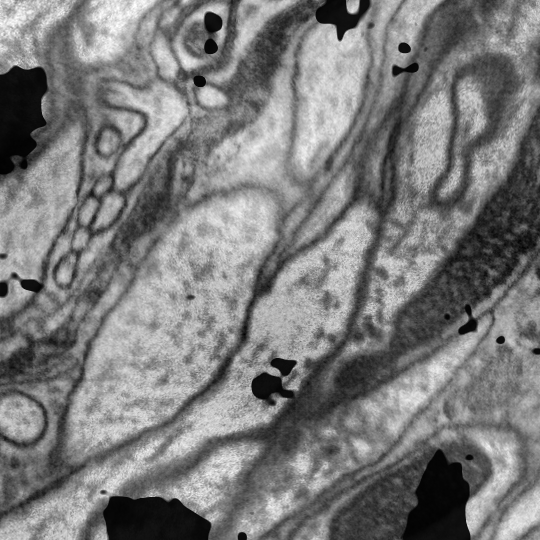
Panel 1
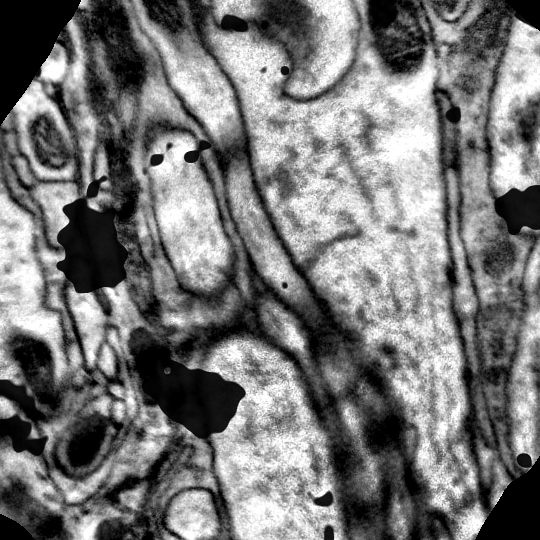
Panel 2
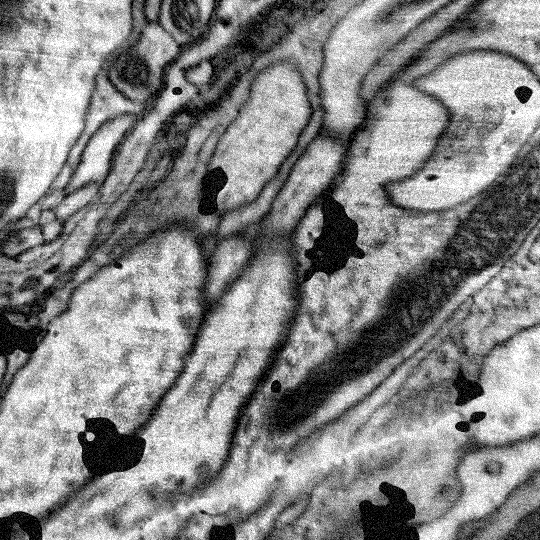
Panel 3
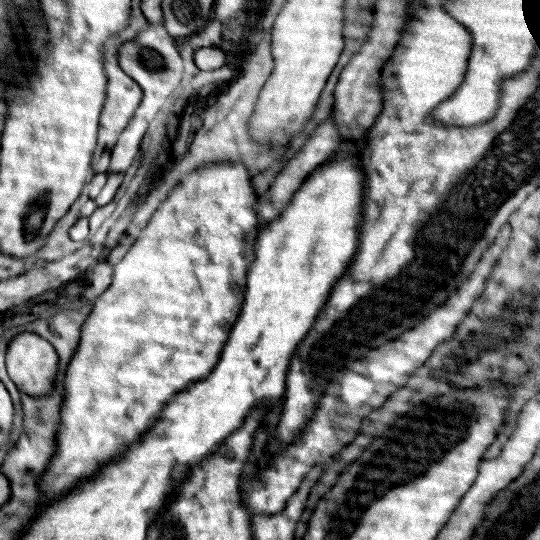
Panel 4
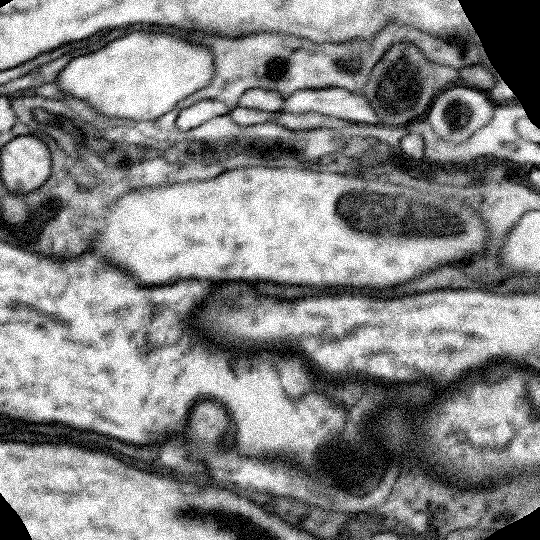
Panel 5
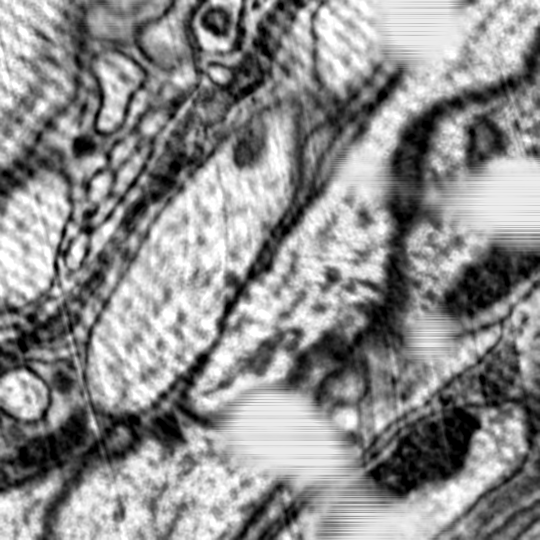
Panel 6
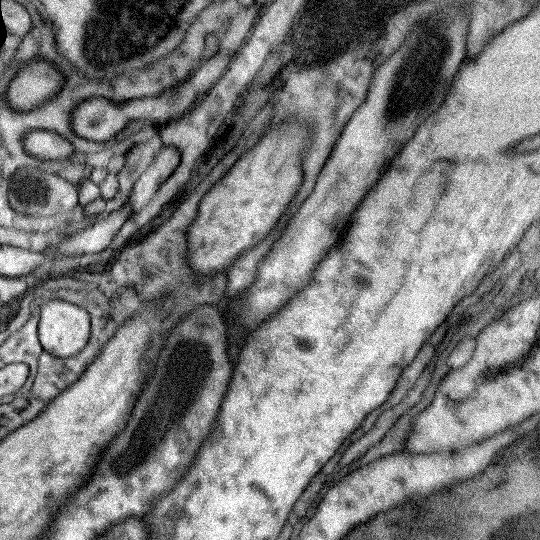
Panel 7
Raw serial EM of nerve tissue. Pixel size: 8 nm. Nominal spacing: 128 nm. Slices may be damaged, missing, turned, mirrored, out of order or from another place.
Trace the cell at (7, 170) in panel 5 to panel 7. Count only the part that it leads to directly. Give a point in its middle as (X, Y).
(64, 331)

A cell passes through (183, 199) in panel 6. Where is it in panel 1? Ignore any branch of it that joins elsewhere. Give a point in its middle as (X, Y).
(166, 349)

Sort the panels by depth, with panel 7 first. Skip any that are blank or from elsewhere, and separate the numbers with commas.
7, 2, 3, 4, 1, 6, 5

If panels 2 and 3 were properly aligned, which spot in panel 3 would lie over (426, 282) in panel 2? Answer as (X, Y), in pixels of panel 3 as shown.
(315, 416)

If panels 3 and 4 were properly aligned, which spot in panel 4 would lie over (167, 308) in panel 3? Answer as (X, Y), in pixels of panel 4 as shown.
(210, 274)

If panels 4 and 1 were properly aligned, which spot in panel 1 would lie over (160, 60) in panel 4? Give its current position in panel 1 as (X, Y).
(164, 98)

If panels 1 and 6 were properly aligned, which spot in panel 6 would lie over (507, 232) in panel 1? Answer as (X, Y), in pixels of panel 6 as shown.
(538, 249)

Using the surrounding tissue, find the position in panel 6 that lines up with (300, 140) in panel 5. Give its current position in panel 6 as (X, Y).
(168, 150)

